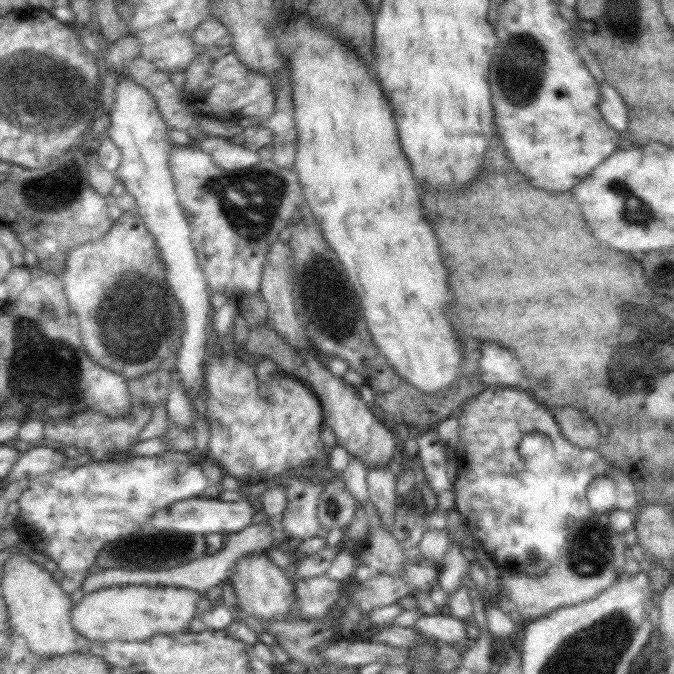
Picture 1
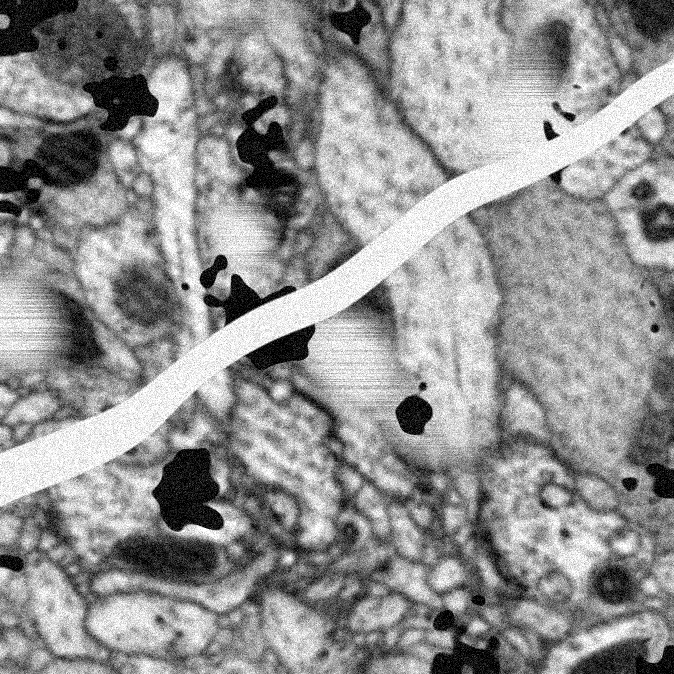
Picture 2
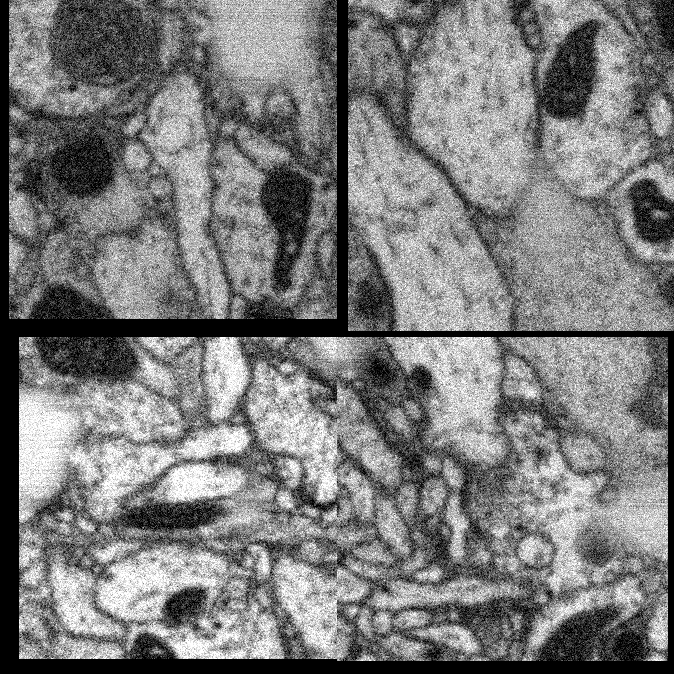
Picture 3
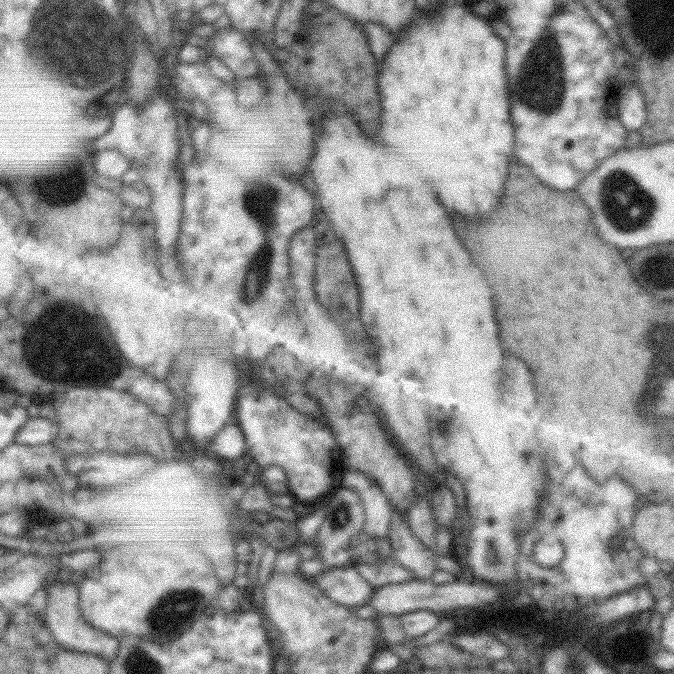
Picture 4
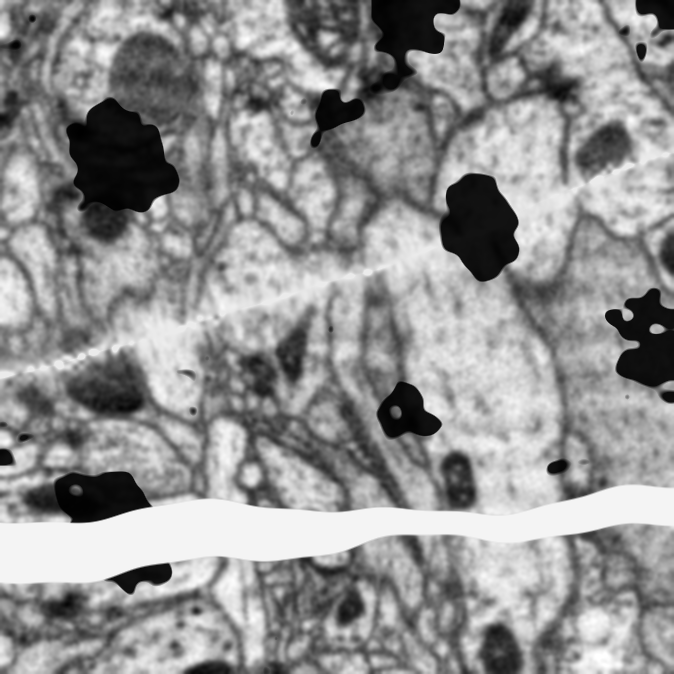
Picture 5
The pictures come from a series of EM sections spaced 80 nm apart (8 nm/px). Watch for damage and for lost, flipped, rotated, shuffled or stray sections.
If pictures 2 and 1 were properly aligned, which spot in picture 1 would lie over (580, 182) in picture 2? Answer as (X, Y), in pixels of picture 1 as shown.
(549, 182)

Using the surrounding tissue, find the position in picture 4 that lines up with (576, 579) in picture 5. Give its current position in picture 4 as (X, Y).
(562, 486)

